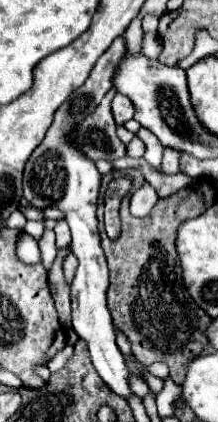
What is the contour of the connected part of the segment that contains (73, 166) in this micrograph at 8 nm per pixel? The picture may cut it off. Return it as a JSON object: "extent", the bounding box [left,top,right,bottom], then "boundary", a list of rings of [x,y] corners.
{"extent":[23,37,133,399],"boundary":[[[117,37],[111,47],[103,53],[101,59],[97,59],[93,71],[89,73],[83,87],[73,91],[69,99],[57,109],[55,121],[51,129],[47,131],[43,143],[31,153],[31,159],[27,161],[27,167],[23,171],[23,197],[33,205],[41,207],[41,201],[47,201],[47,205],[57,207],[65,213],[65,219],[71,229],[71,247],[75,257],[79,259],[79,267],[75,273],[75,279],[71,283],[71,303],[73,303],[73,331],[87,341],[91,349],[91,361],[99,373],[99,377],[107,383],[107,387],[117,393],[123,399],[133,397],[133,391],[129,387],[129,369],[125,365],[125,359],[115,343],[113,333],[113,321],[111,313],[105,303],[105,293],[109,287],[109,267],[105,253],[101,249],[99,229],[97,229],[97,201],[99,201],[99,189],[101,189],[101,173],[87,157],[83,157],[77,149],[69,143],[69,133],[75,127],[77,121],[85,117],[85,113],[91,113],[103,95],[113,87],[111,79],[115,77],[115,67],[119,67],[119,59],[123,59],[127,47],[125,37]]]}

